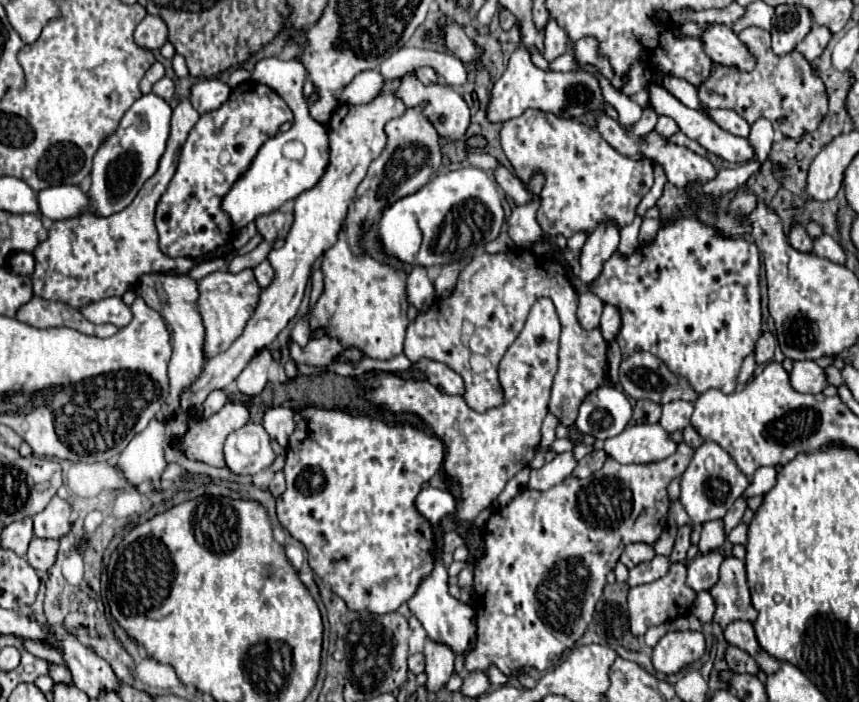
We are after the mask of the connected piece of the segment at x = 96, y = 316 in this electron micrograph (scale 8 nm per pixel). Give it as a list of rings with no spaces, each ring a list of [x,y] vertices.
[[[108,297],[98,303],[90,303],[84,309],[80,309],[86,319],[92,323],[112,323],[118,329],[126,327],[132,321],[132,311],[130,307],[122,301],[122,297]]]

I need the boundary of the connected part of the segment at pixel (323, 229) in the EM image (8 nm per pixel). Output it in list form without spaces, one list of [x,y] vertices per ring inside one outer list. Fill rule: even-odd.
[[[386,79],[382,93],[376,95],[366,105],[340,105],[334,115],[328,121],[328,135],[330,135],[330,167],[326,169],[326,175],[320,179],[320,183],[298,195],[296,207],[294,207],[294,225],[290,233],[286,235],[286,243],[282,249],[272,249],[268,255],[268,261],[272,263],[276,277],[274,283],[260,293],[260,303],[250,317],[246,331],[220,355],[208,359],[204,363],[202,373],[194,379],[190,387],[186,387],[180,395],[180,411],[182,413],[196,413],[196,409],[204,403],[204,399],[214,389],[228,389],[234,385],[236,377],[242,373],[242,369],[248,365],[248,361],[266,345],[270,345],[282,329],[288,327],[288,323],[294,319],[300,301],[304,297],[304,289],[310,277],[312,263],[336,243],[336,235],[346,219],[348,205],[352,203],[356,195],[356,187],[366,175],[368,165],[382,153],[386,147],[386,133],[384,125],[390,119],[402,117],[406,113],[406,105],[400,97],[396,97],[396,91],[402,83],[400,79]]]

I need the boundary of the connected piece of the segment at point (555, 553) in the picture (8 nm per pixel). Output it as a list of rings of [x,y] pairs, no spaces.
[[[680,443],[676,453],[662,463],[622,465],[608,459],[602,471],[596,471],[588,479],[566,477],[548,491],[522,489],[510,505],[496,509],[484,527],[486,553],[474,571],[478,643],[464,661],[466,669],[488,673],[488,667],[496,665],[504,675],[512,675],[526,667],[538,671],[554,667],[562,659],[562,653],[572,649],[586,633],[606,585],[606,573],[618,563],[624,545],[636,541],[654,545],[658,541],[668,521],[670,499],[666,487],[674,477],[684,473],[690,457],[692,449]]]

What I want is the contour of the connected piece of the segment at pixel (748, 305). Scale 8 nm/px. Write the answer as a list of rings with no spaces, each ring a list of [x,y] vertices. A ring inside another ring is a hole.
[[[696,215],[694,217],[680,217],[676,223],[672,225],[662,225],[658,231],[658,237],[650,243],[650,245],[642,245],[638,247],[638,251],[630,257],[622,257],[620,253],[614,253],[610,257],[610,261],[606,261],[600,277],[596,279],[592,291],[610,305],[616,305],[622,313],[622,329],[616,337],[620,349],[622,349],[622,359],[628,359],[630,355],[634,355],[636,351],[648,351],[658,355],[668,367],[670,371],[674,371],[676,375],[682,375],[684,379],[690,381],[690,385],[694,387],[694,391],[704,393],[708,389],[720,389],[722,393],[734,393],[736,391],[736,377],[740,371],[742,361],[754,351],[756,339],[760,337],[760,259],[758,259],[758,249],[754,247],[752,241],[742,239],[742,237],[724,237],[716,227],[700,221]],[[716,291],[716,301],[708,301],[708,293]]]

